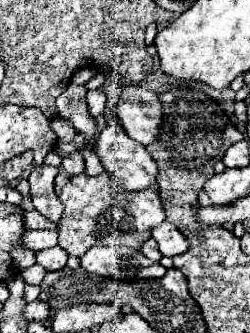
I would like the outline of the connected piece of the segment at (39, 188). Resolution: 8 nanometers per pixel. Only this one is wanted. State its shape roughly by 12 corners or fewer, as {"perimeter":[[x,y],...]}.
{"perimeter":[[58,166],[28,176],[34,208],[58,222],[64,206],[54,192]]}

